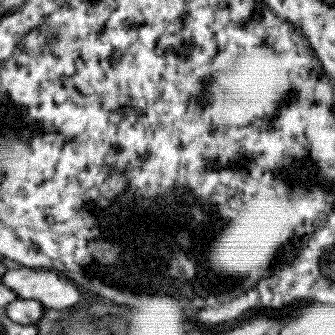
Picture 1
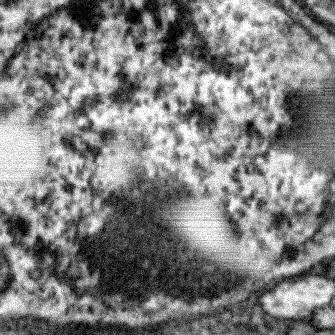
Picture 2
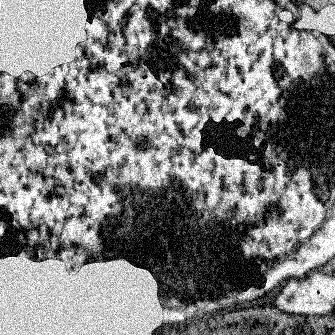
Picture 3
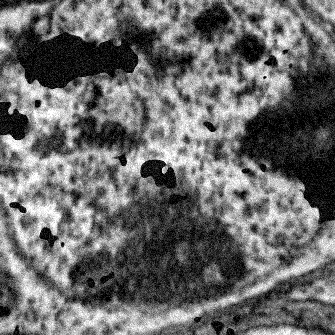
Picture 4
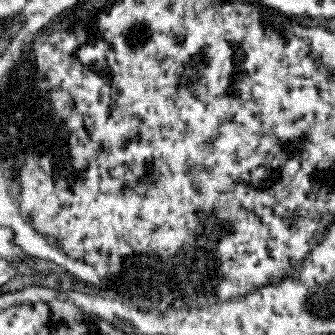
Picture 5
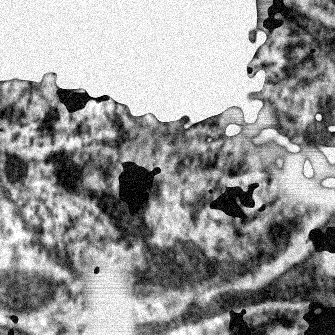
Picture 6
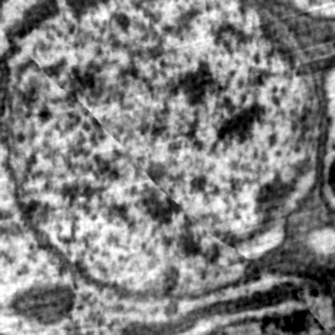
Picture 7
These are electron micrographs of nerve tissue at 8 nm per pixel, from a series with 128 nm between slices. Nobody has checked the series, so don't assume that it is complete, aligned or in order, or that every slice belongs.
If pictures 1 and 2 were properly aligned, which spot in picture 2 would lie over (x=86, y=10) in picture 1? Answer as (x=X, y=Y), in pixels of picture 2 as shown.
(x=245, y=9)

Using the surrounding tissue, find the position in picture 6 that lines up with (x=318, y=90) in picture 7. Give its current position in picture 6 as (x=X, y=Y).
(x=333, y=95)

